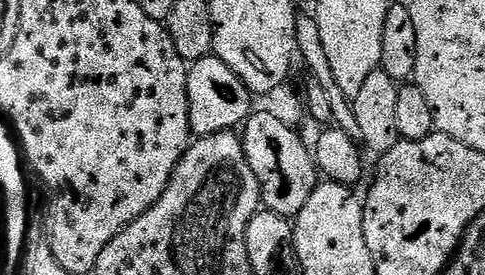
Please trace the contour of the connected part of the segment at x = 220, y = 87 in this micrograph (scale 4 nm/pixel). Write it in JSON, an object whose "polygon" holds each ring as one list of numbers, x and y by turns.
{"polygon":[[207,56,189,63,186,79,188,80,188,116,190,132,194,136,219,134,225,130,241,127,252,113,250,101,252,95,248,87,216,56]]}

